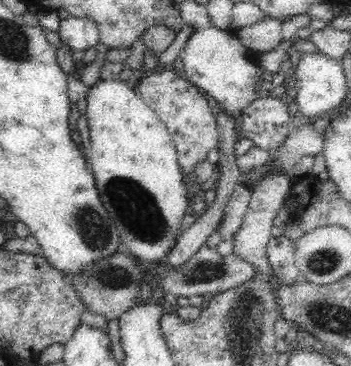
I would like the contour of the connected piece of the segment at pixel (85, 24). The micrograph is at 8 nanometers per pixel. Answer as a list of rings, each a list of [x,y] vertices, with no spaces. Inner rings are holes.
[[[69,16],[67,19],[60,20],[57,33],[63,44],[76,51],[94,48],[99,42],[97,23],[87,17]]]

